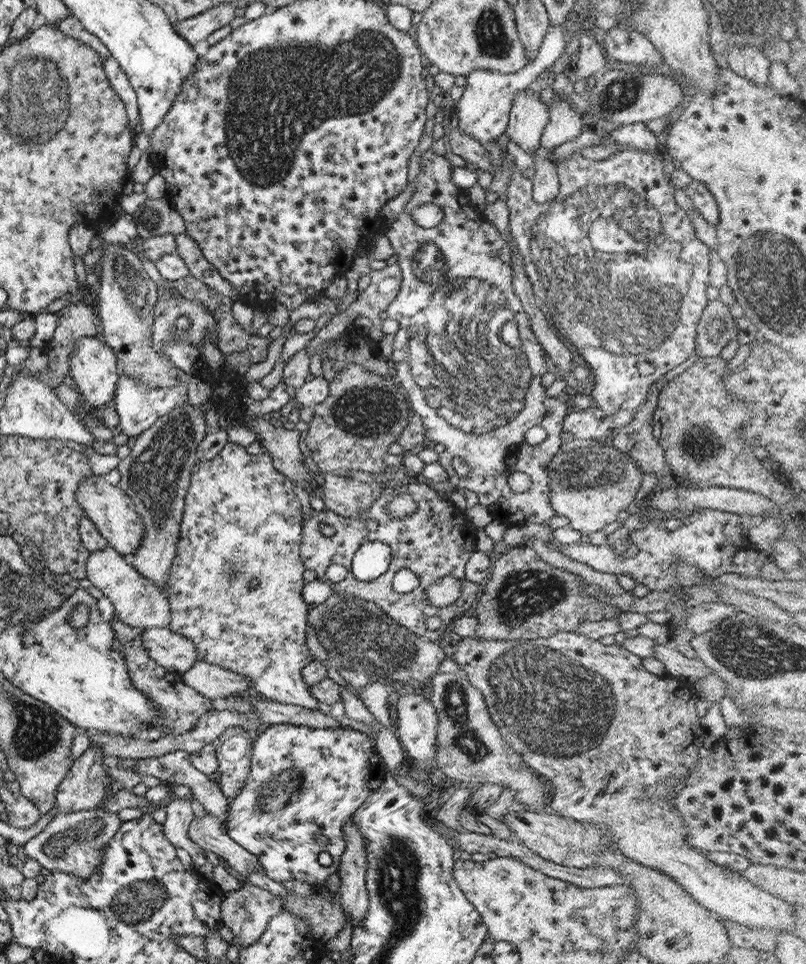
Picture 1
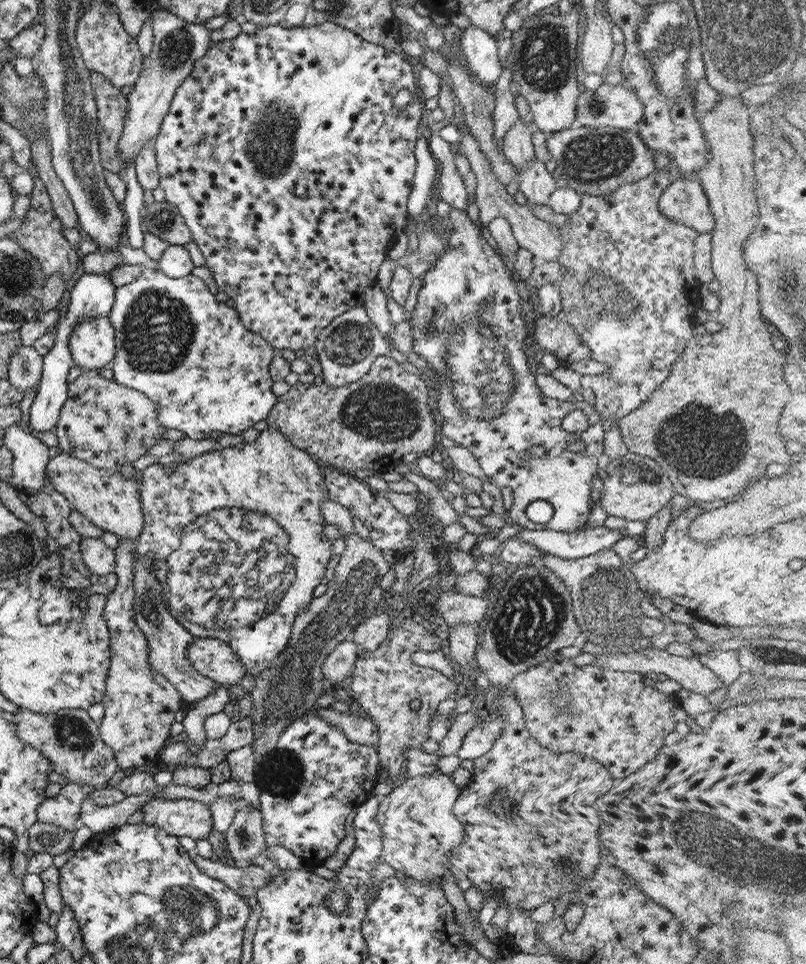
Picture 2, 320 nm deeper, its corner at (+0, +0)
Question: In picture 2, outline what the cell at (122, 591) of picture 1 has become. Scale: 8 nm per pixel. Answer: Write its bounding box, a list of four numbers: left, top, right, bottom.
[79,537,115,576]

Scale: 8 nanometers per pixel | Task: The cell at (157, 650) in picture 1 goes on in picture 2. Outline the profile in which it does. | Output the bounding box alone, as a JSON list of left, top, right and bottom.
[186,638,247,686]

